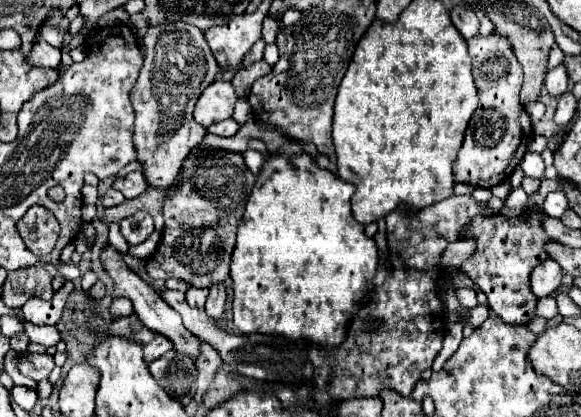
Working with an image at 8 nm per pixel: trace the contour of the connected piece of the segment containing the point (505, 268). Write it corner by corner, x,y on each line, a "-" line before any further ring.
525,210
517,218
497,216
475,216
467,226
467,238
475,238
477,246
473,256
469,256
459,272
469,276
479,290
483,290
489,298
489,308
509,324
525,324
535,316
537,298
529,286
531,270
545,260
545,244
549,236
541,232
541,210

